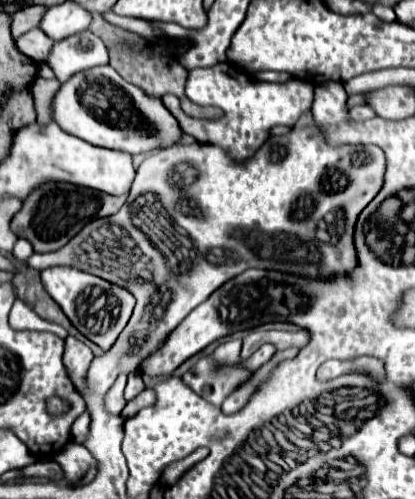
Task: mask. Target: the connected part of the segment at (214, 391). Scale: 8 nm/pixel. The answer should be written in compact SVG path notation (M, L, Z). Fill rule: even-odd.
M203 359L199 367L191 369L189 375L183 377L183 383L209 403L221 405L229 393L233 393L245 379L249 379L249 375L251 373L243 371L241 367L217 369L217 365L211 359Z

